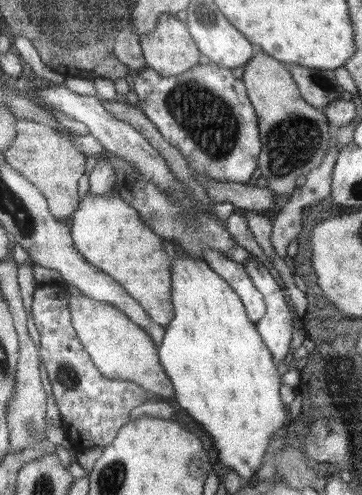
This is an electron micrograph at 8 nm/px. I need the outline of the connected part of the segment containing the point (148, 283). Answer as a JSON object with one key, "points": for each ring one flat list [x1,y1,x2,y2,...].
{"points":[[91,191,82,199,80,209,74,213,72,234,80,252,121,283,127,293,136,298,150,317,165,327,174,318,172,296,170,294,170,269,172,260,168,257,162,238,154,234,148,224,140,220,139,211,120,200,120,195,111,191,97,195]]}

